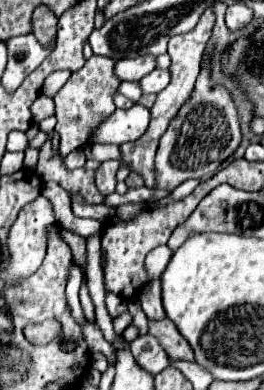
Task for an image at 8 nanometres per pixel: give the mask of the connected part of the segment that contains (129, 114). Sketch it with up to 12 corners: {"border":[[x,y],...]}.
{"border":[[115,109],[89,143],[121,145],[147,131],[149,109]]}

